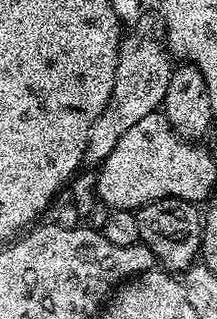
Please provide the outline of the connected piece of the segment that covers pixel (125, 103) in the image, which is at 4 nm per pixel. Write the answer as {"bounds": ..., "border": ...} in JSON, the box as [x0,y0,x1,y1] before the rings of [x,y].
{"bounds":[85,35,171,167],"border":[[[132,35],[121,40],[110,101],[98,115],[98,120],[94,121],[88,134],[85,162],[89,166],[96,167],[103,163],[127,129],[136,125],[143,117],[153,114],[163,104],[171,68],[171,58],[158,39],[156,41],[144,35]]]}

